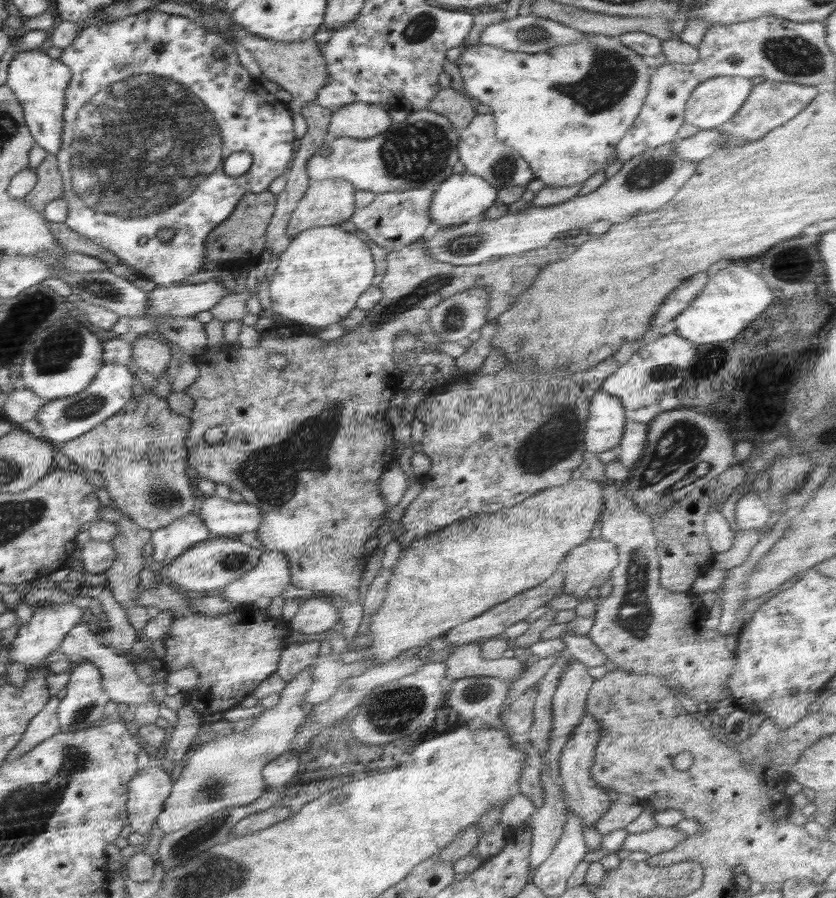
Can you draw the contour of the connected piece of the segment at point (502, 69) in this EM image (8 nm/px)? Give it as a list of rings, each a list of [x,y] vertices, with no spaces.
[[[584,33],[584,35],[586,35],[586,38],[582,42],[558,46],[554,50],[536,54],[510,51],[492,45],[471,45],[460,55],[457,62],[457,66],[460,68],[460,75],[462,75],[464,80],[464,94],[473,99],[476,105],[482,103],[490,107],[491,113],[494,115],[496,137],[508,145],[508,147],[518,151],[526,163],[528,163],[530,169],[532,169],[535,178],[542,180],[548,187],[574,186],[574,184],[583,183],[598,171],[603,170],[610,160],[614,159],[616,145],[630,129],[634,119],[636,119],[636,115],[640,112],[650,84],[652,70],[644,63],[642,55],[624,46],[616,37],[596,35],[595,33]]]

